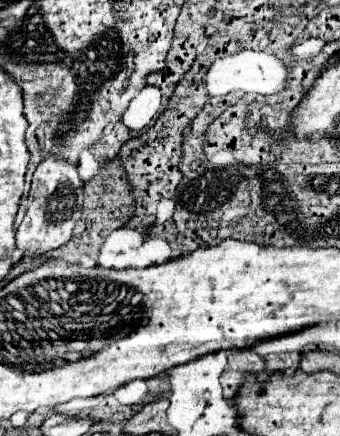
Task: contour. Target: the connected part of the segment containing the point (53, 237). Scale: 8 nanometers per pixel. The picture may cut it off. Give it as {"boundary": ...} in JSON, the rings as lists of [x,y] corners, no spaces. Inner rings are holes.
{"boundary":[[[54,154],[44,156],[32,176],[28,212],[16,232],[16,246],[22,256],[40,256],[52,248],[64,246],[72,238],[74,222],[80,218],[82,212],[82,186],[84,182],[80,180],[74,164],[68,164],[64,162],[64,158],[58,158]]]}

